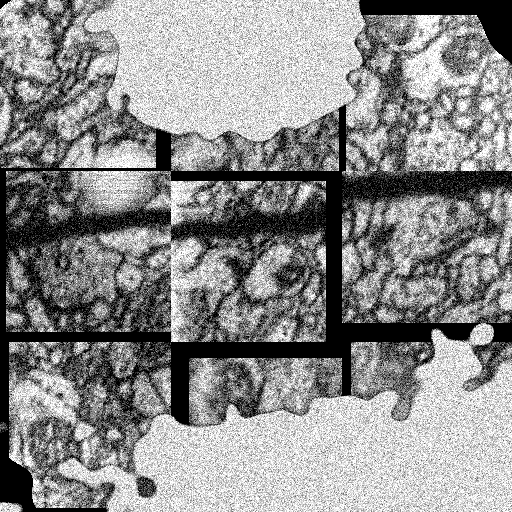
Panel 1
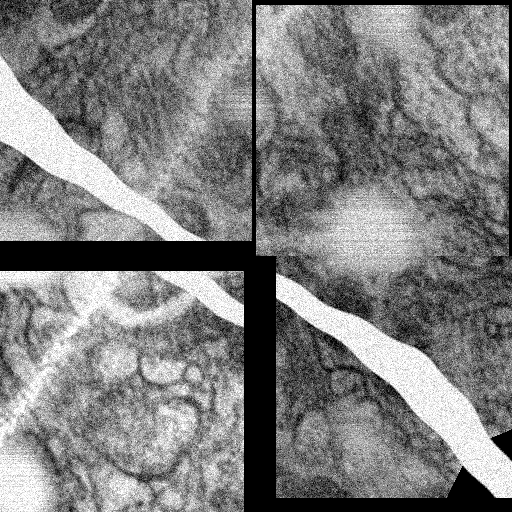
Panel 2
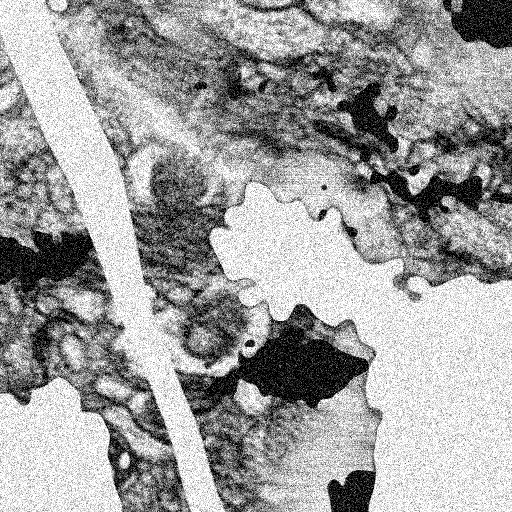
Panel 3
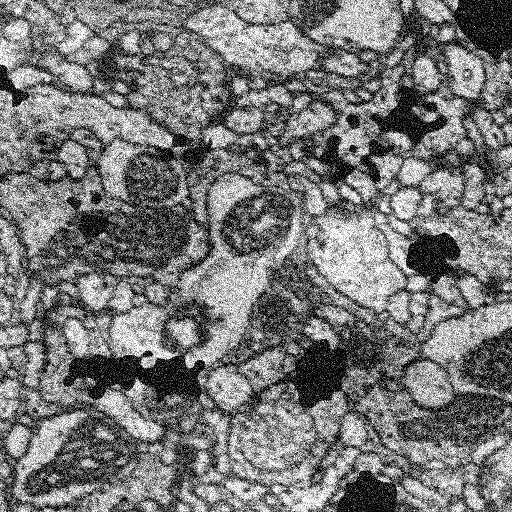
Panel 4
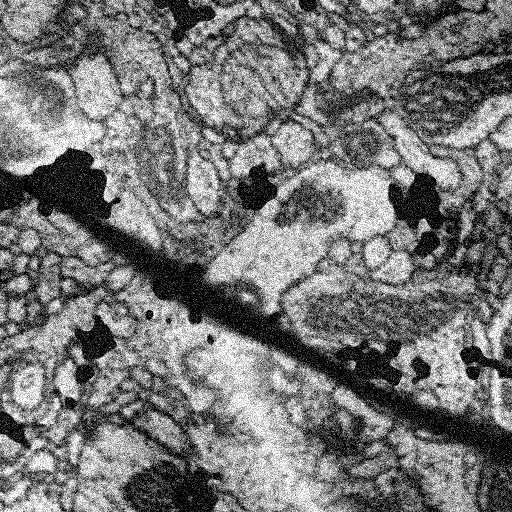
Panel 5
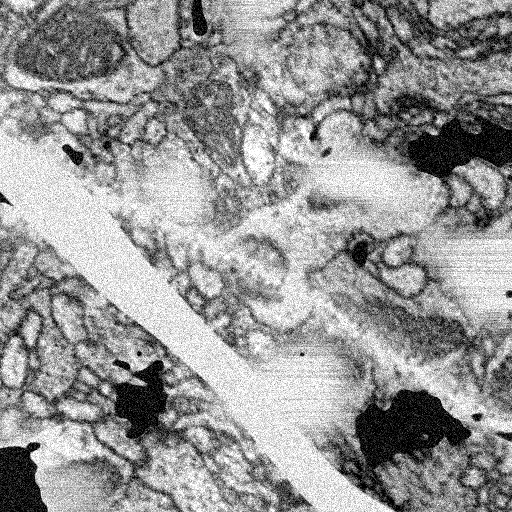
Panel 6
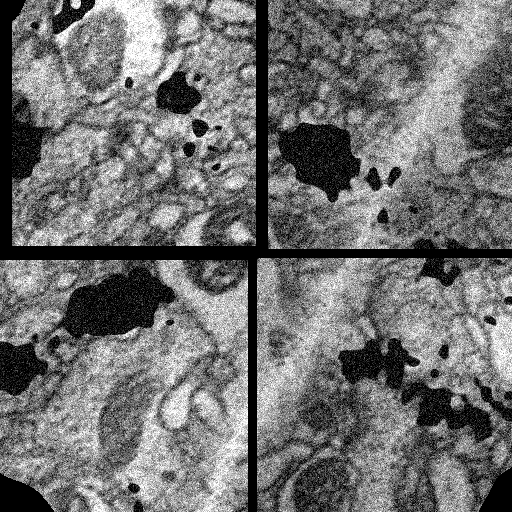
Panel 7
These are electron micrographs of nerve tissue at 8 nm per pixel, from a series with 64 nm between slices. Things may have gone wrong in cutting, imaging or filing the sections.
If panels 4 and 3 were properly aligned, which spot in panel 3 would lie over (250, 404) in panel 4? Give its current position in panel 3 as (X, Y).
(274, 407)

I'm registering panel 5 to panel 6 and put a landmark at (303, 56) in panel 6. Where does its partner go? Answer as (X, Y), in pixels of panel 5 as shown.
(239, 83)

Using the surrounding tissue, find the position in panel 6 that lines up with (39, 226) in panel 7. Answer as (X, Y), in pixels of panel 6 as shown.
(268, 500)

